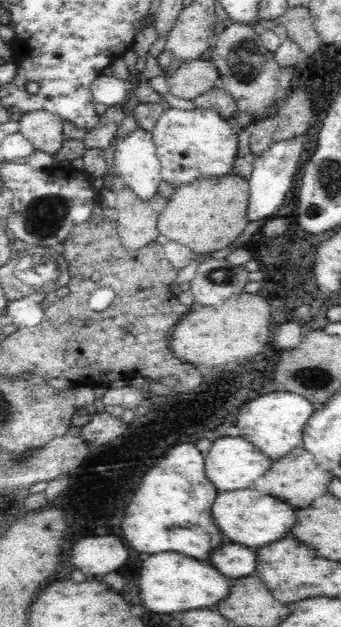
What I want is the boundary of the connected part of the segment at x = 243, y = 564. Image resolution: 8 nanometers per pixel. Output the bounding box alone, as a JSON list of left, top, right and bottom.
[210,544,258,578]

